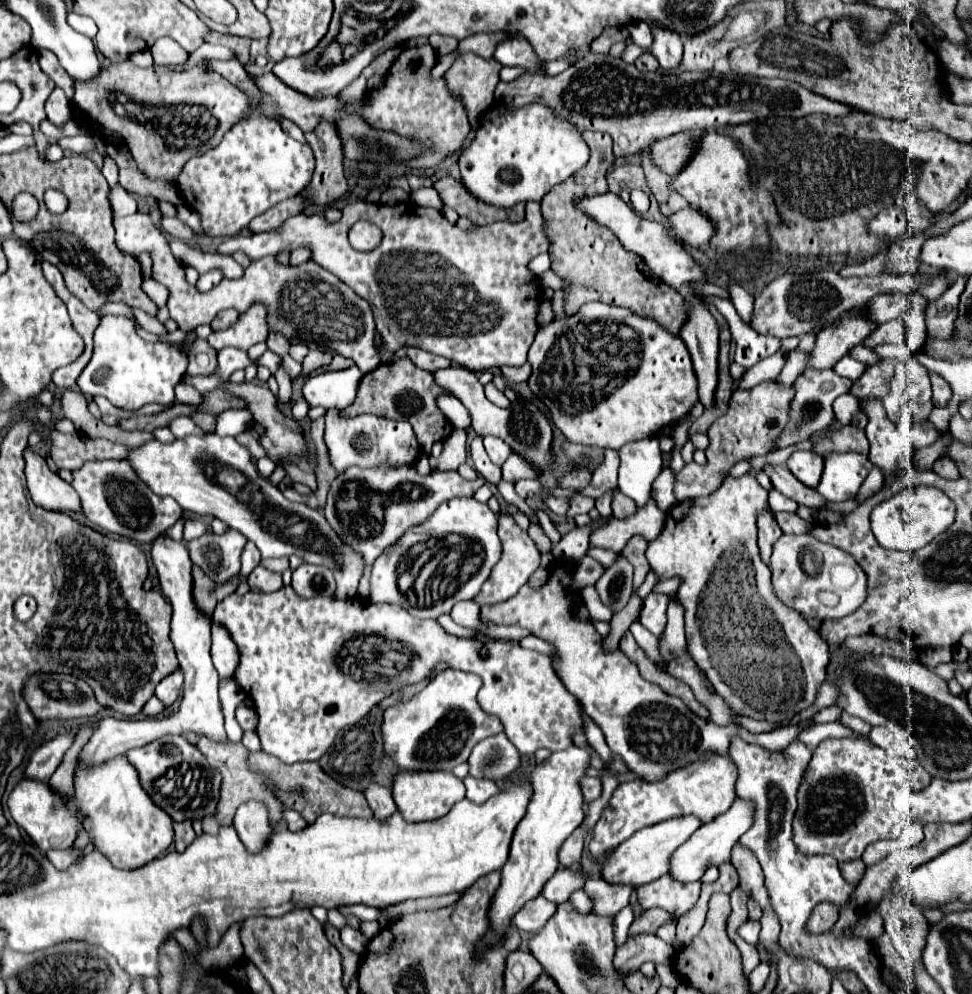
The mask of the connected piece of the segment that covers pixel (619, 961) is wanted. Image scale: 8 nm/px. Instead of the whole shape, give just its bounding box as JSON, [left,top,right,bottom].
[614,935,674,973]

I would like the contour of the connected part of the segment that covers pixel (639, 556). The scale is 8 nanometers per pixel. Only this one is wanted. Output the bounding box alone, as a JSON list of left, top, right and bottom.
[622,535,650,587]

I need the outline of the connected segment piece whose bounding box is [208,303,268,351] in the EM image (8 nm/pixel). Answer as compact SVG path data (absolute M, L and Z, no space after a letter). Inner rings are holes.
M254 303L246 313L238 317L234 325L230 325L224 331L214 331L208 337L208 343L220 351L222 347L240 347L240 349L250 349L252 345L266 341L268 337L268 309L262 303Z

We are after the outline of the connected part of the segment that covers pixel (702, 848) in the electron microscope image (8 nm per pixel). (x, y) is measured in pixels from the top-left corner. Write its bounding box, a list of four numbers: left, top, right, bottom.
[670,799,754,881]

